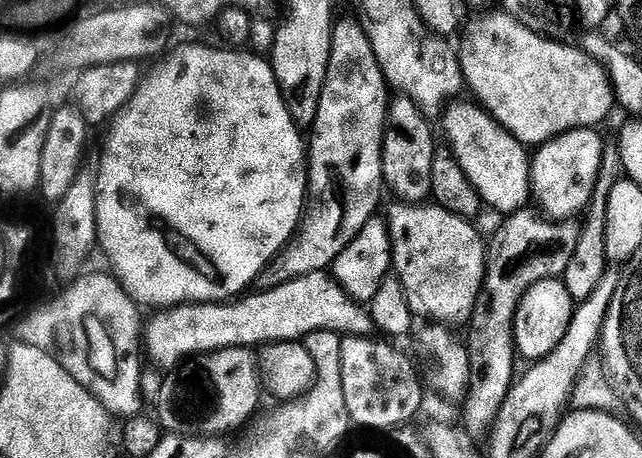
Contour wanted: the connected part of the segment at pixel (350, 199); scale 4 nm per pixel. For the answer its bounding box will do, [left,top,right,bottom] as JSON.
[310,16,390,238]

